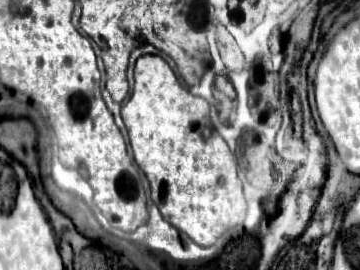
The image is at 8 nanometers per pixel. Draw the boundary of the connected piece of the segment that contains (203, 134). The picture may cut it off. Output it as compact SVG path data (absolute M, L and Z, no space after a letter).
M138 57L134 67L134 89L130 99L122 103L120 113L128 131L134 161L148 177L152 201L170 225L186 233L194 243L208 247L214 245L224 231L240 223L246 213L246 201L242 195L242 181L238 177L236 157L234 153L230 153L224 139L214 131L210 123L210 105L202 97L188 93L162 57Z

